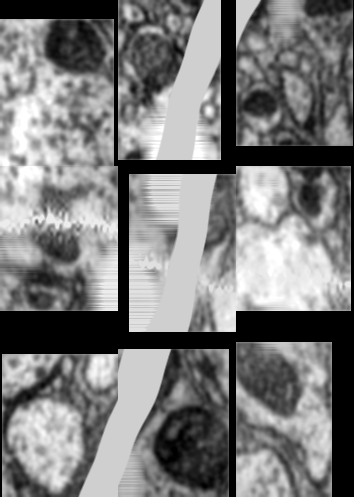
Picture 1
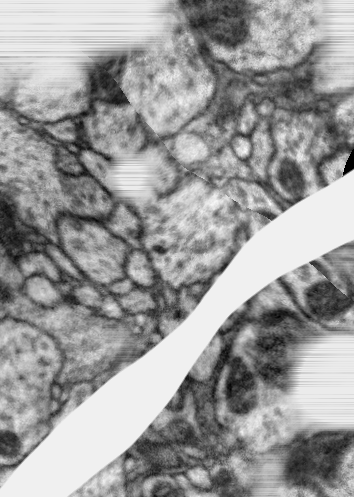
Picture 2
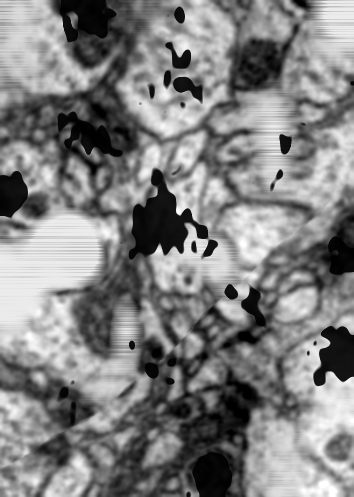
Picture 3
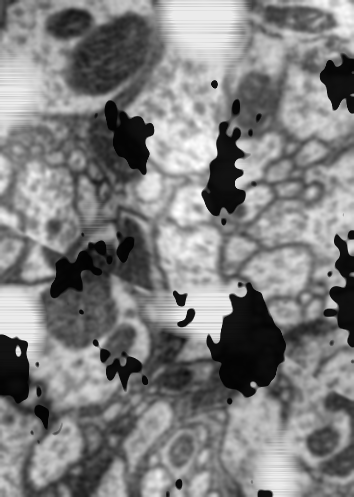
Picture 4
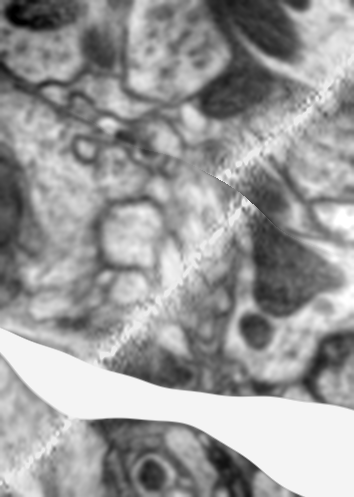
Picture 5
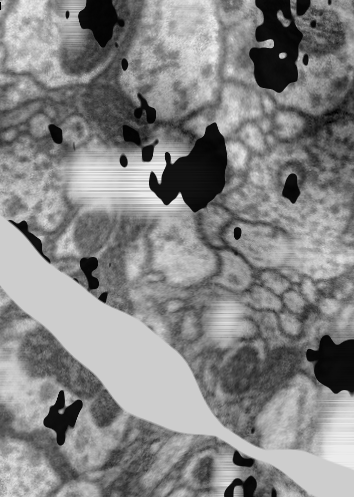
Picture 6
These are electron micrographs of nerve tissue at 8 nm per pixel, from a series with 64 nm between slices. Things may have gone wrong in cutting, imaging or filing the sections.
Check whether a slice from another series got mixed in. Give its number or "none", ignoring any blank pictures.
1

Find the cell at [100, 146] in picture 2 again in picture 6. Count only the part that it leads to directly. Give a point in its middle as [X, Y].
[232, 106]

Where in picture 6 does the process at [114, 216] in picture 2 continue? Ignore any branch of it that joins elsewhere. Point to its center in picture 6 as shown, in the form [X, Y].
[212, 216]

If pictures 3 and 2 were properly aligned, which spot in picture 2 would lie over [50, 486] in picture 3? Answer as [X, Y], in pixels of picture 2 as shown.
[309, 495]

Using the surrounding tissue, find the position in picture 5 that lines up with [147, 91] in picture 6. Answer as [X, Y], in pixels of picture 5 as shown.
[199, 67]

